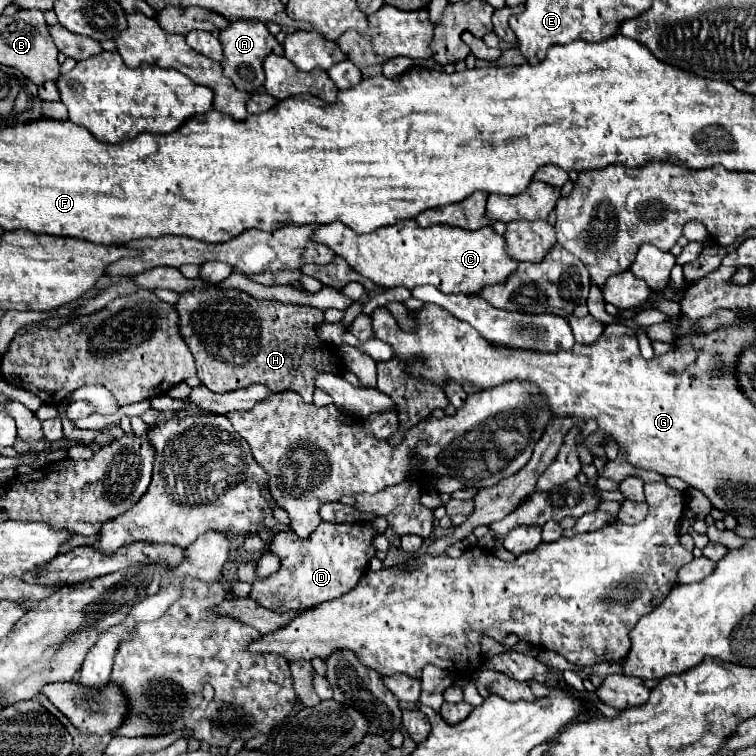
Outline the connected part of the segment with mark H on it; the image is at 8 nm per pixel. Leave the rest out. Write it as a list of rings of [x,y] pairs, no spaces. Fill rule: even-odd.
[[[208,286],[208,288],[194,288],[188,292],[182,292],[176,304],[176,310],[180,314],[182,336],[196,358],[198,378],[212,392],[230,392],[230,390],[246,388],[252,384],[264,384],[272,392],[294,390],[306,402],[312,402],[314,378],[316,378],[314,374],[342,372],[342,364],[338,364],[336,352],[332,354],[332,350],[328,350],[324,342],[320,342],[320,338],[316,336],[316,326],[324,322],[324,312],[318,308],[254,300],[252,296],[240,290],[224,290],[224,288]]]

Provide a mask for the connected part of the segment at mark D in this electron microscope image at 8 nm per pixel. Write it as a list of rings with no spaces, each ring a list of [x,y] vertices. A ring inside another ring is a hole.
[[[322,522],[306,540],[300,540],[292,530],[280,530],[274,534],[268,550],[280,558],[280,570],[266,578],[256,576],[256,562],[242,562],[238,566],[238,578],[252,584],[250,598],[260,606],[274,612],[298,612],[318,606],[326,600],[340,598],[350,592],[374,558],[376,548],[372,540],[378,532],[370,522],[354,524],[330,524]]]

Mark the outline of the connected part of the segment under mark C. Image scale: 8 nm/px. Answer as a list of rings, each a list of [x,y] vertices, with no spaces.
[[[410,218],[356,236],[342,222],[332,222],[318,226],[312,240],[332,248],[332,252],[342,256],[358,274],[382,288],[406,286],[412,290],[418,284],[432,284],[444,294],[476,294],[484,286],[502,284],[518,266],[518,262],[506,254],[504,238],[490,226],[480,230],[464,230],[448,224],[420,228],[416,220]]]

